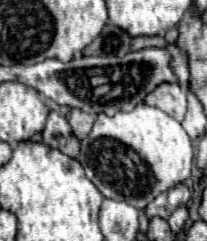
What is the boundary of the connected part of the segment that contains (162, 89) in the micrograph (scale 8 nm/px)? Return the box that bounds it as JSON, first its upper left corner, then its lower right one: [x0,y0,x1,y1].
[144,83,186,121]

